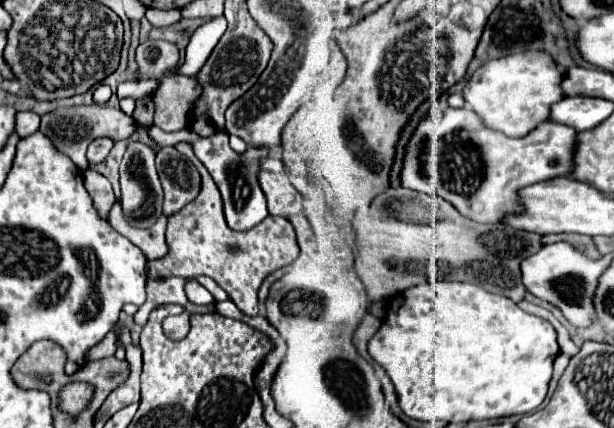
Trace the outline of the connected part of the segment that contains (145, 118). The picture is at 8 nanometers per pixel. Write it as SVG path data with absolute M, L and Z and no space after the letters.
M147 96L147 98L141 98L137 102L137 108L135 108L135 120L143 126L151 126L153 124L153 98Z

